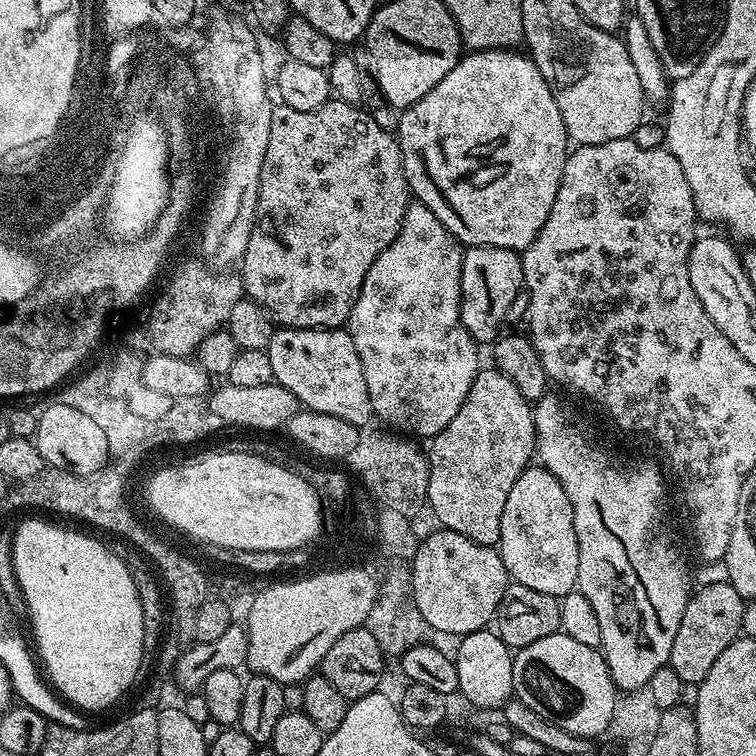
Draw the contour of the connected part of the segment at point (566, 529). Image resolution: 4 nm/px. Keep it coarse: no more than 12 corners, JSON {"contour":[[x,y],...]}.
{"contour":[[518,474],[498,551],[511,583],[577,591],[578,538],[562,484]]}

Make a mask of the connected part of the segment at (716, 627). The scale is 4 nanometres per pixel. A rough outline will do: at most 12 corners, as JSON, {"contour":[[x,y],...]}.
{"contour":[[727,582],[688,597],[667,667],[698,686],[741,639],[744,597]]}

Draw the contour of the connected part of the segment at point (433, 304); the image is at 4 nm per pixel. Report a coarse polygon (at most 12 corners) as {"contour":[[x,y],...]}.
{"contour":[[409,203],[348,315],[375,419],[437,436],[482,367],[465,249]]}

